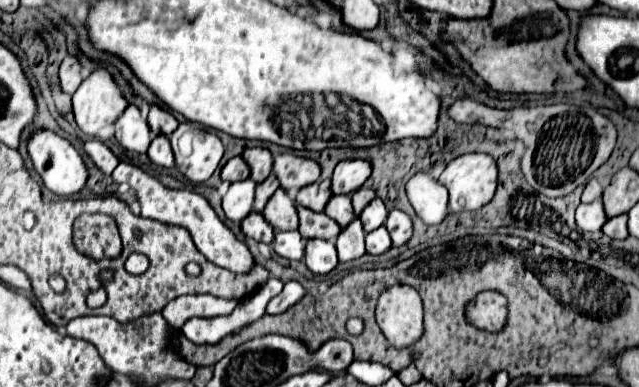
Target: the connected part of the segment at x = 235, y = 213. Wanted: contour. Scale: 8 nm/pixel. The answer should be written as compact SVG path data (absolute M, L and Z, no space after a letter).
M241 180L233 182L223 196L223 212L229 220L241 222L251 210L253 210L253 200L255 200L255 182Z

